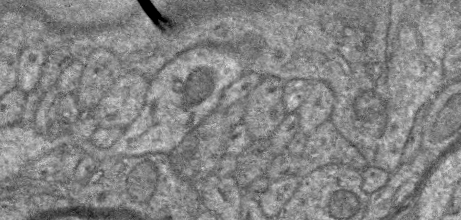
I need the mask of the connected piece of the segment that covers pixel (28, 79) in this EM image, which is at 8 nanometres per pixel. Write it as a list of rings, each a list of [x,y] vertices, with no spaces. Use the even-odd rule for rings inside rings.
[[[35,45],[21,50],[18,65],[17,88],[28,94],[38,89],[43,66],[49,52],[44,45]]]

